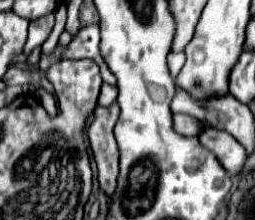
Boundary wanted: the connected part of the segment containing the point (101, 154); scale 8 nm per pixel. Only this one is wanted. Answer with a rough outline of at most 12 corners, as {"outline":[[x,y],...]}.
{"outline":[[119,106],[95,108],[87,138],[99,188],[117,188],[119,152],[113,126]]}

